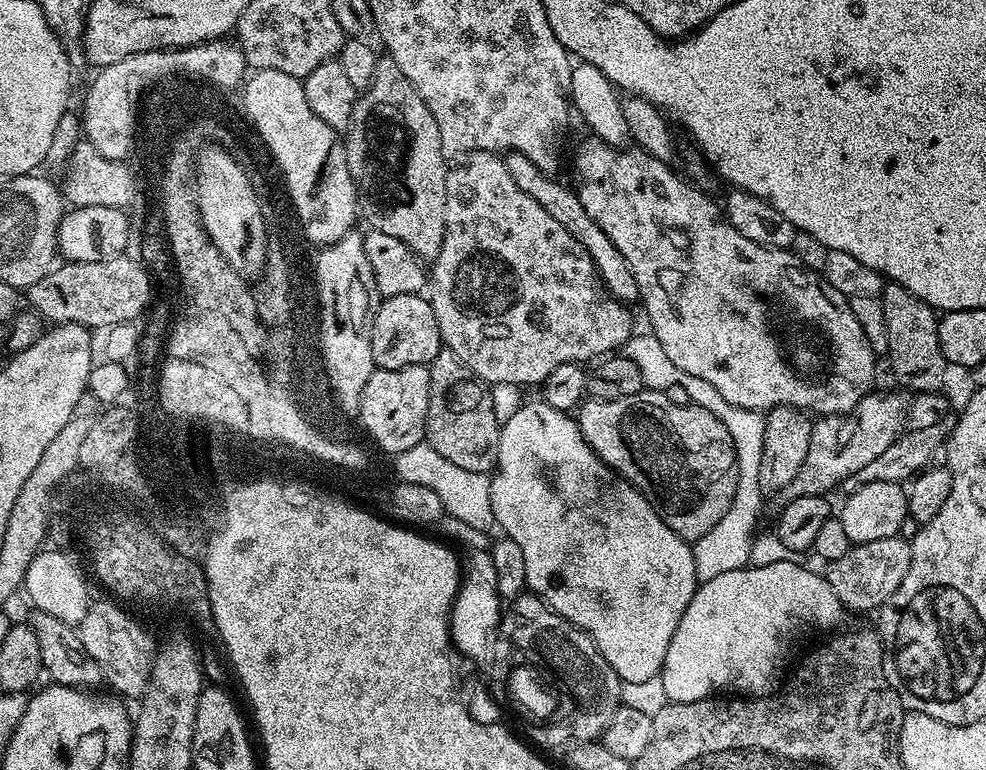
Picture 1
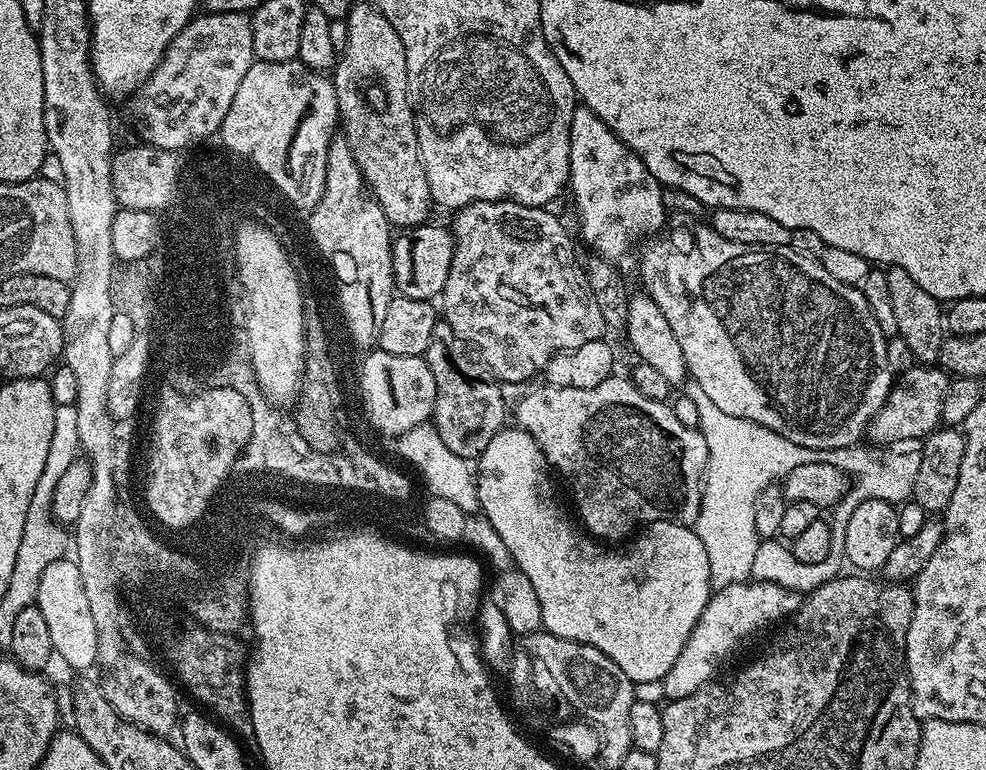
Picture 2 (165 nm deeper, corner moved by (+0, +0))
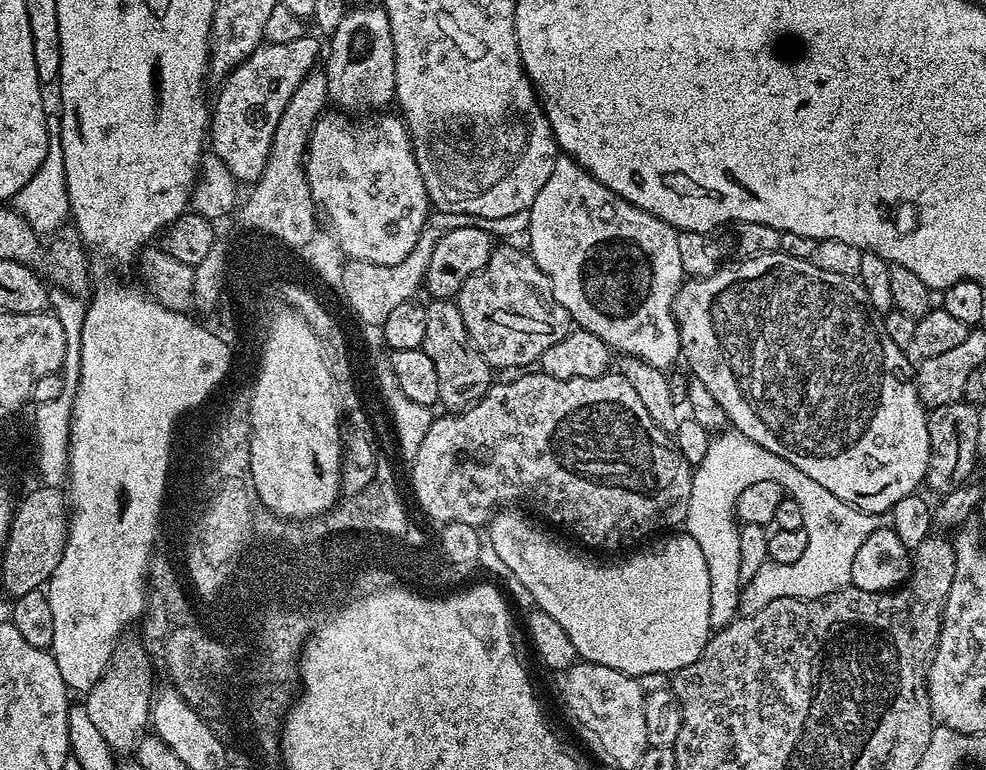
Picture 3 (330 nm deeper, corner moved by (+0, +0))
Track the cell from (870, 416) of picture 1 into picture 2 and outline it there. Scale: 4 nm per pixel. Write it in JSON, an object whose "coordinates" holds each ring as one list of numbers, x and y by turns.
{"coordinates":[[913,366,903,372,893,383,892,392,878,410,878,414,874,414,874,418,868,423,867,439,872,439,876,444,896,446,899,440,916,442,929,432,936,431,942,424,942,398,946,398,949,383,949,373,939,366]]}

